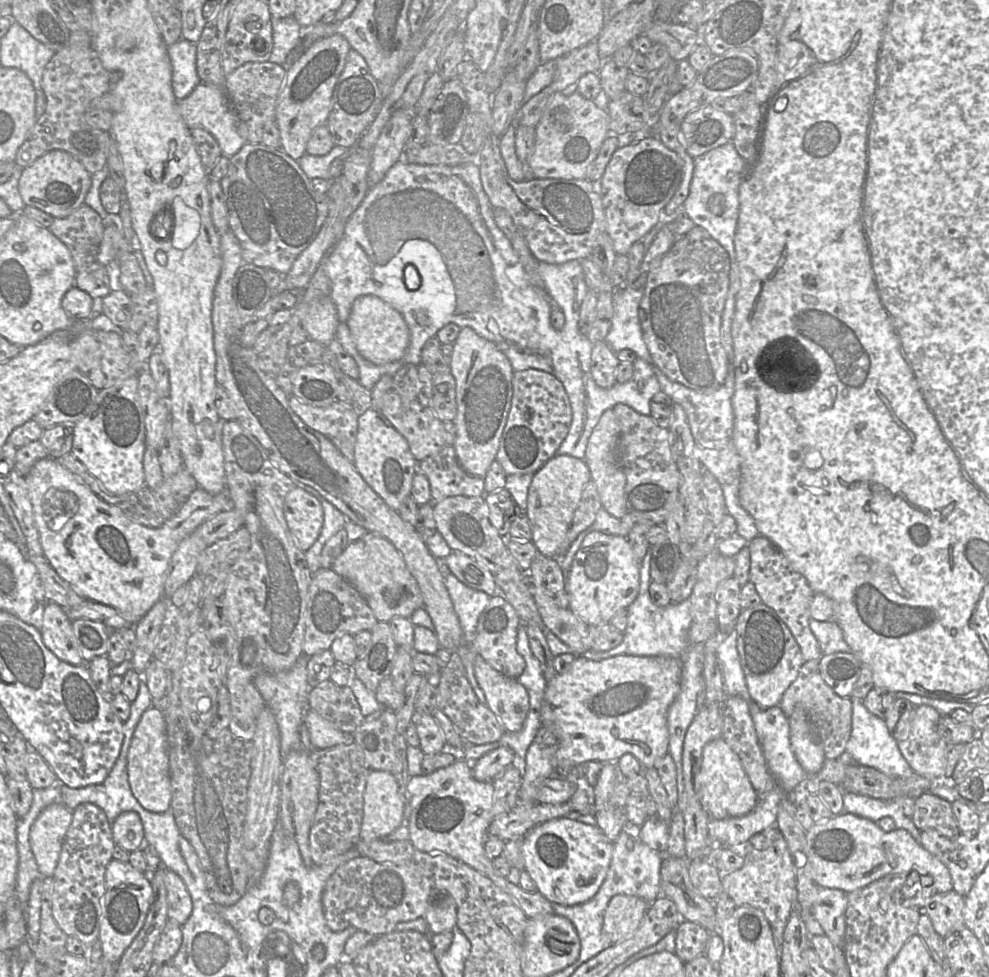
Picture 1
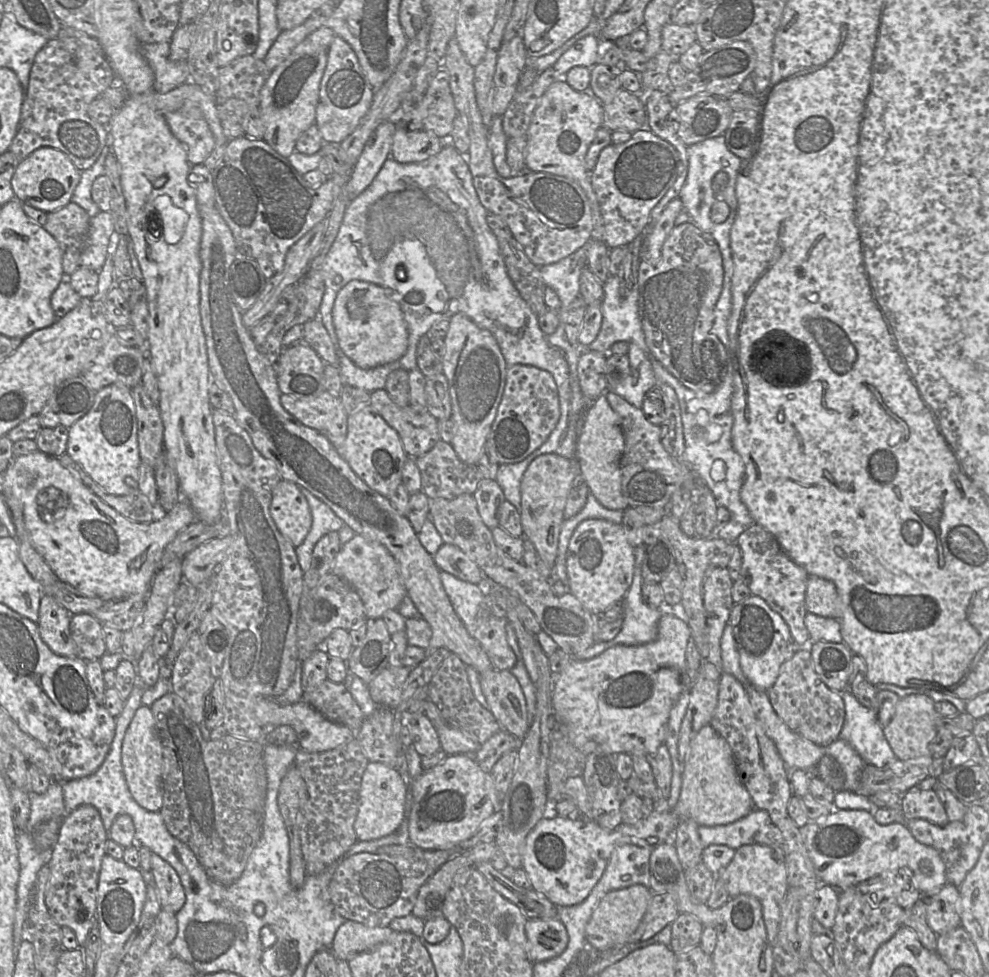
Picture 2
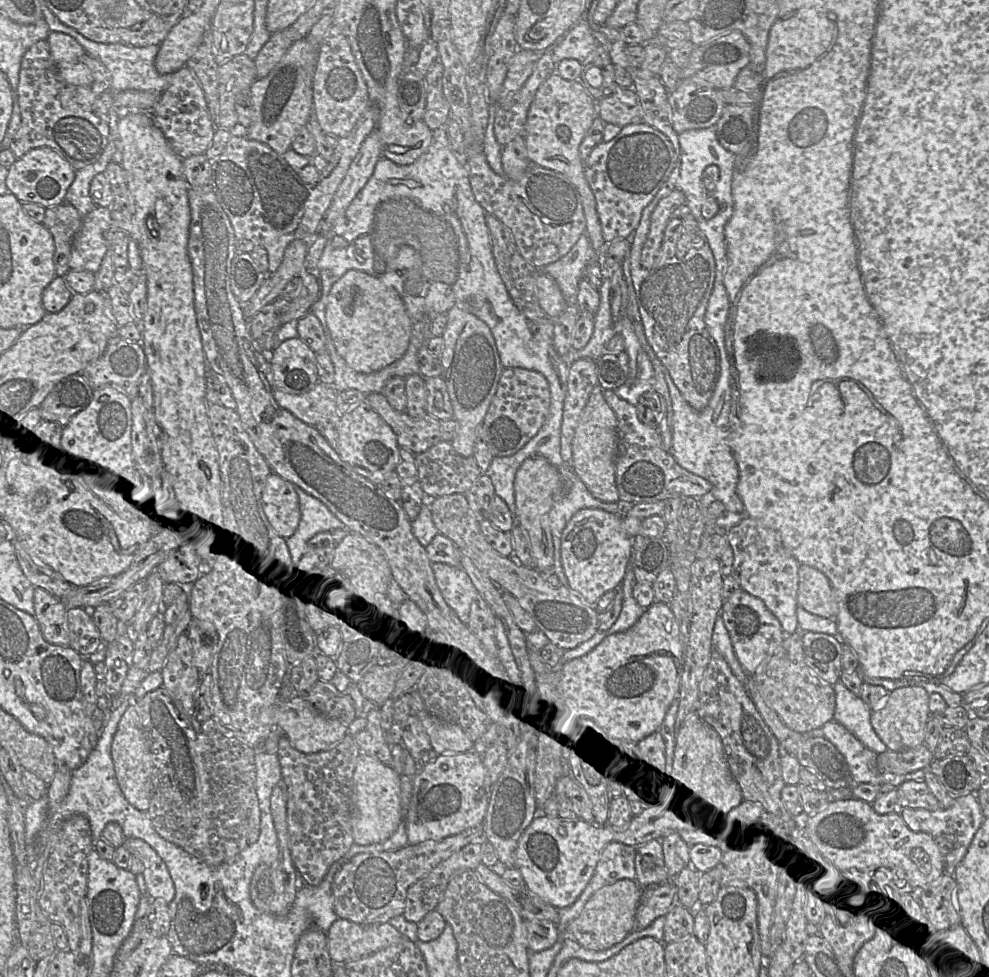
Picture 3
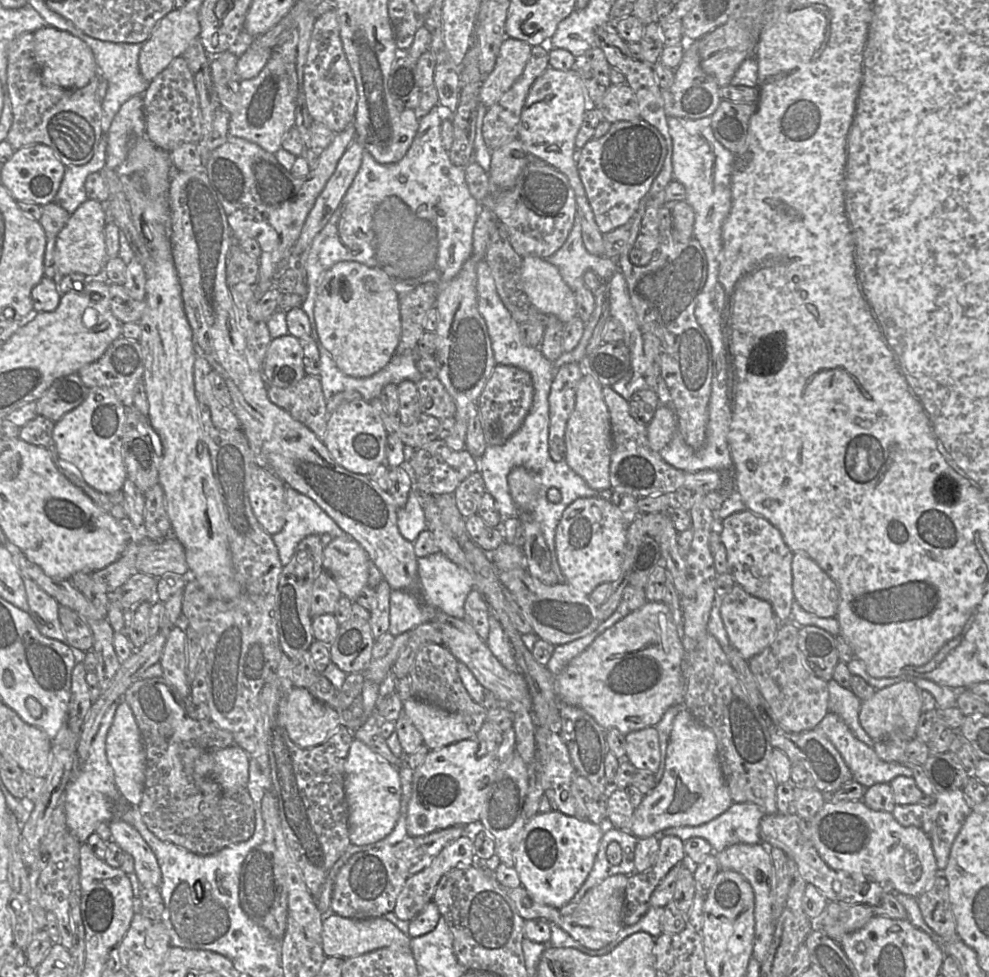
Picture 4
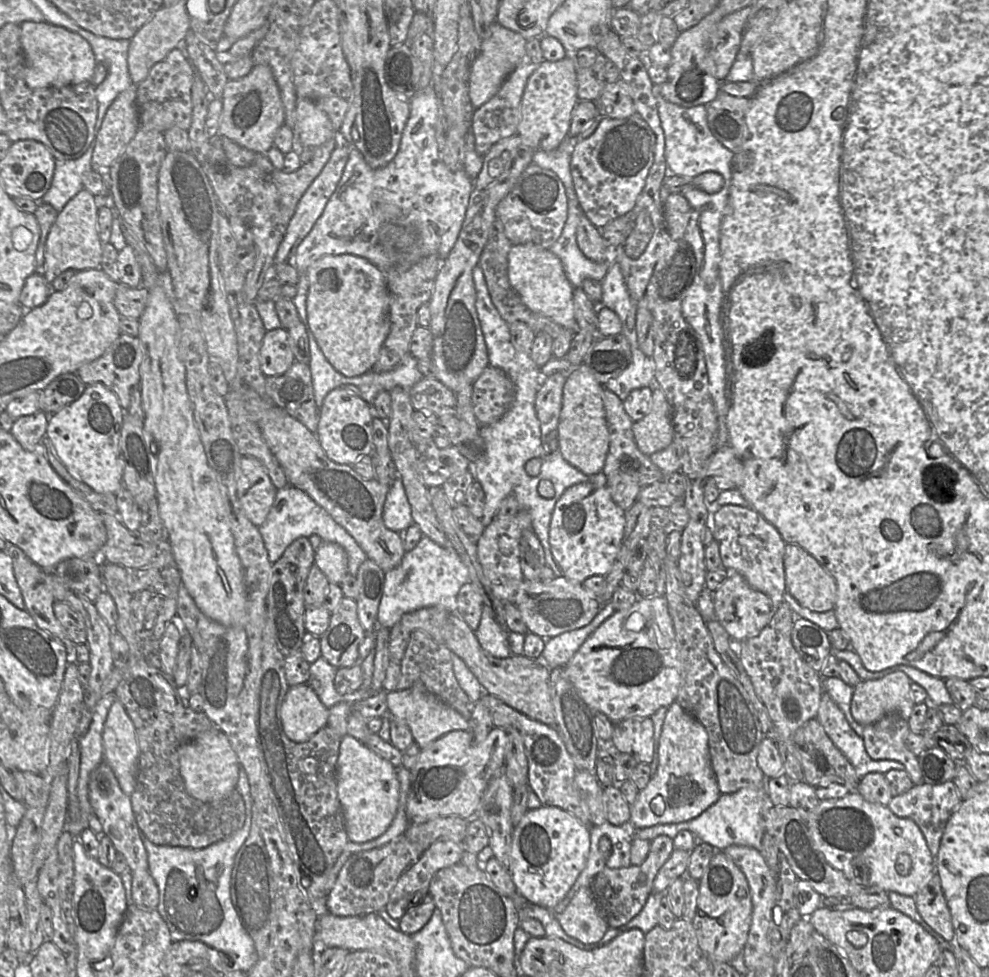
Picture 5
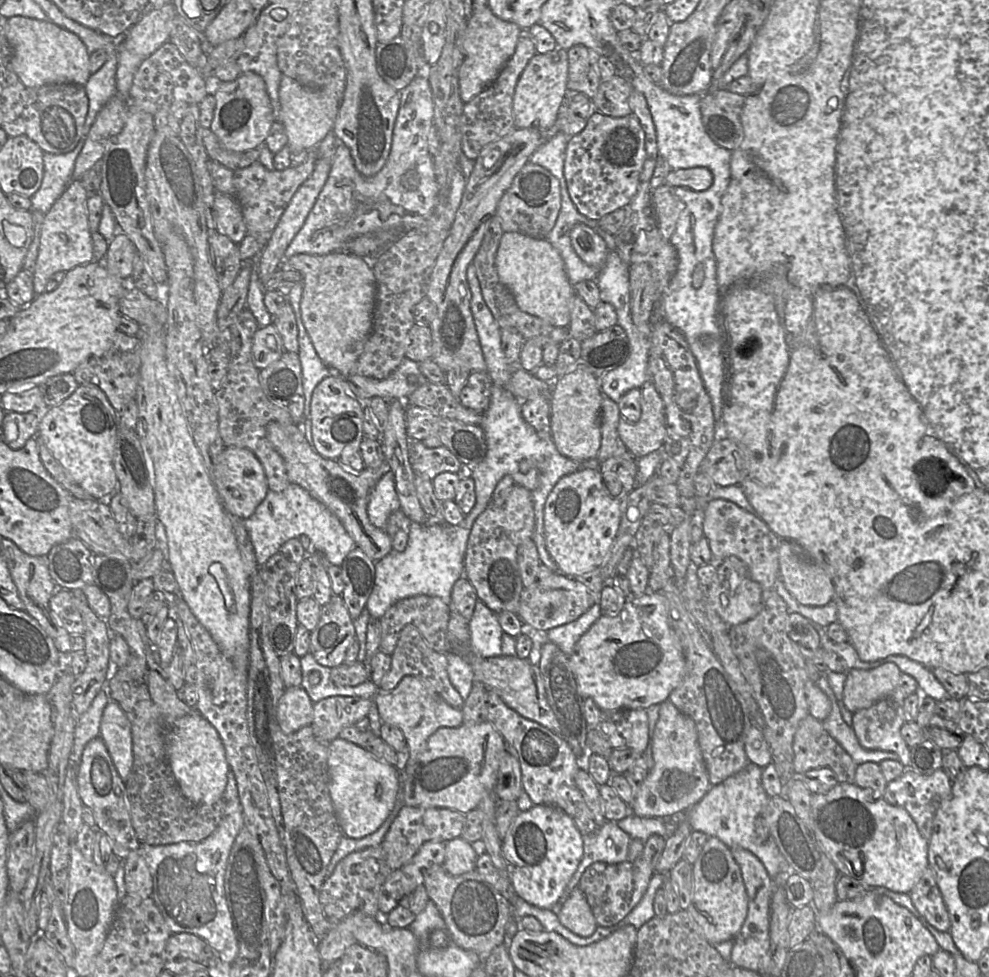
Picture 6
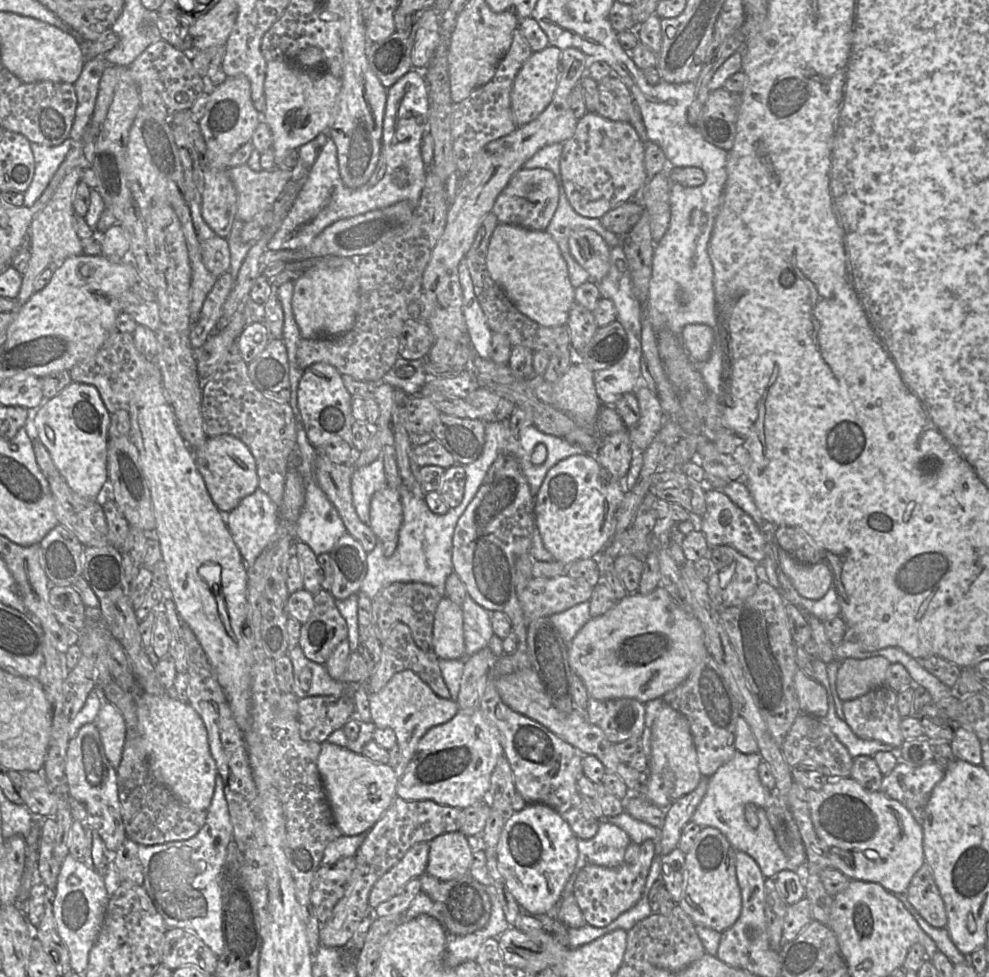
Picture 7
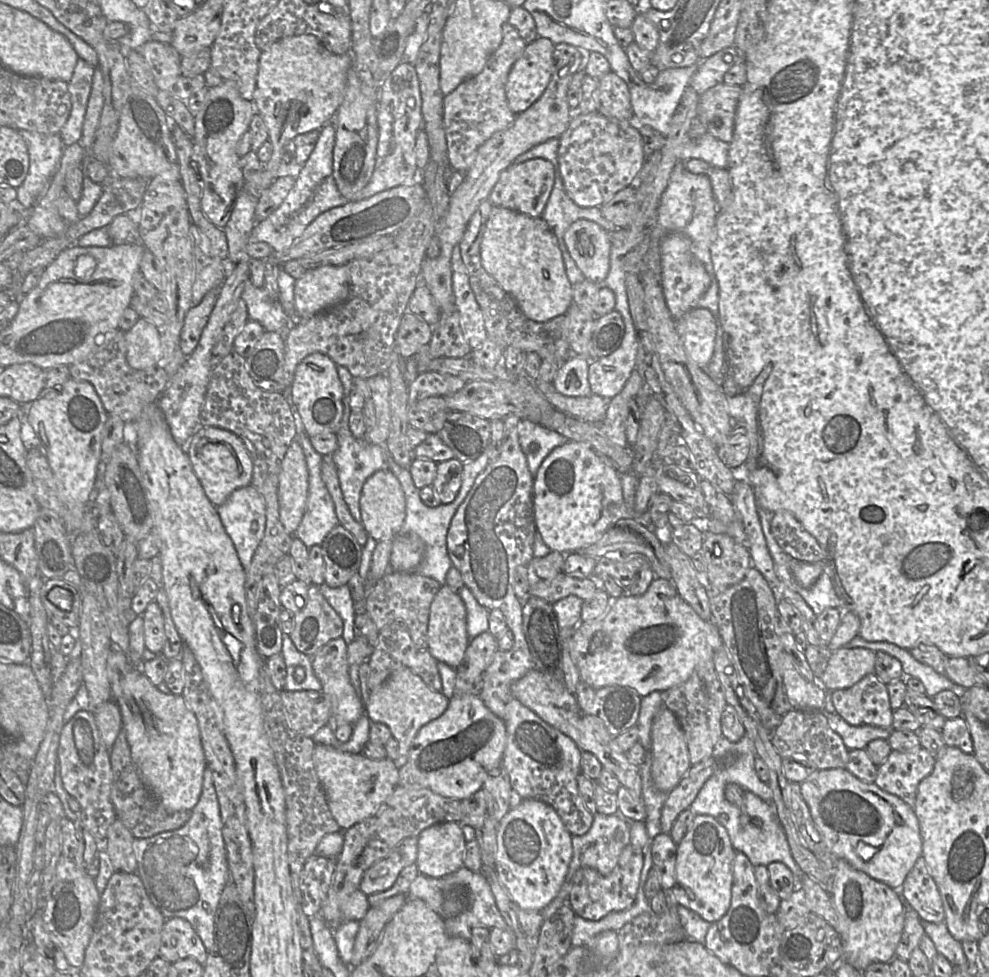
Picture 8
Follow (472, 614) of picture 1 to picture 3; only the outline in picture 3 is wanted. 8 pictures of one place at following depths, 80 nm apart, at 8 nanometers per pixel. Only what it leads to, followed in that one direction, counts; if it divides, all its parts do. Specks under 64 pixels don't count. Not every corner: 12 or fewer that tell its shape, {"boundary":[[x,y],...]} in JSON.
{"boundary":[[430,565],[445,602],[467,625],[480,595],[460,567]]}

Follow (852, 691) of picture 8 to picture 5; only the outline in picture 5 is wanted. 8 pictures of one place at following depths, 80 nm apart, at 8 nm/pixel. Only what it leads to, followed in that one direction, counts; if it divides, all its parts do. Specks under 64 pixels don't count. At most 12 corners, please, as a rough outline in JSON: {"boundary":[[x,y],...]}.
{"boundary":[[890,713],[863,727],[873,759],[901,763],[914,785],[924,783],[908,749],[908,722]]}

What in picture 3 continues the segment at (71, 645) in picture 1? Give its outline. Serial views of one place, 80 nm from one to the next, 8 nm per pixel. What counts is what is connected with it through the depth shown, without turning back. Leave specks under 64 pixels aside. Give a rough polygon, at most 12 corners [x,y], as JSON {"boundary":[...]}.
{"boundary":[[34,589],[34,617],[43,638],[68,647],[66,606]]}

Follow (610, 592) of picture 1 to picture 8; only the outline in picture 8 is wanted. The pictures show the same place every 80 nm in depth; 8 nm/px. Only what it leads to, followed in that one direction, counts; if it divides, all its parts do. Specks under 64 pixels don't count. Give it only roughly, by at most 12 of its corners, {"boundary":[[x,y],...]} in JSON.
{"boundary":[[585,444],[553,449],[533,477],[551,551],[599,541],[621,476]]}

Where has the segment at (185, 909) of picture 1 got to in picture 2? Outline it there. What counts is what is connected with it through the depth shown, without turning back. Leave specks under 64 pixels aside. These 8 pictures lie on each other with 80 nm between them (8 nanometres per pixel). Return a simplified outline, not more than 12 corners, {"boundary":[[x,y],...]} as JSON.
{"boundary":[[151,852],[162,908],[176,914],[186,901],[175,869]]}

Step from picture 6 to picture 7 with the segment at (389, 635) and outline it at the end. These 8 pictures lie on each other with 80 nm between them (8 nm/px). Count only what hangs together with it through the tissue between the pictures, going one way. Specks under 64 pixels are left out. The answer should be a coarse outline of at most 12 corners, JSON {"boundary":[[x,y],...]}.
{"boundary":[[395,582],[371,599],[371,628],[382,644],[402,622],[433,651],[437,606],[428,584]]}

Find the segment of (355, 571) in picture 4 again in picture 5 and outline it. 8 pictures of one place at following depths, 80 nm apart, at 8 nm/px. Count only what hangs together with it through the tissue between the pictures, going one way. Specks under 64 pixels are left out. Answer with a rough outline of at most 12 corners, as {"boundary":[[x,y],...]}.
{"boundary":[[325,542],[315,564],[330,583],[340,585],[349,574],[342,546]]}

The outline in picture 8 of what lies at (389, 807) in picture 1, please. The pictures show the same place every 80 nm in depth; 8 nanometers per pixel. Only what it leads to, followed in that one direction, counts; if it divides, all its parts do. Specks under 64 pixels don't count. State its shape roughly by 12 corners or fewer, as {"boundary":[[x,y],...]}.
{"boundary":[[318,744],[312,756],[342,831],[374,815],[398,785],[391,759]]}

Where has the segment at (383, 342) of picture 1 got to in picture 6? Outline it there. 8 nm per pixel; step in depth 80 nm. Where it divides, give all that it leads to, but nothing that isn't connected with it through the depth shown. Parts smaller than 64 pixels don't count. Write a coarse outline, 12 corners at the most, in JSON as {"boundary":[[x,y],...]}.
{"boundary":[[348,252],[285,255],[301,318],[341,376],[371,332],[371,264]]}

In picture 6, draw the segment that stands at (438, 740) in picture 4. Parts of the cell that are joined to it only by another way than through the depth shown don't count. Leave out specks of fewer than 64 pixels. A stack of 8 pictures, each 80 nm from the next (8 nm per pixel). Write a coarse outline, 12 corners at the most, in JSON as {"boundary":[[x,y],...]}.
{"boundary":[[405,676],[373,698],[383,723],[416,758],[463,713],[426,679]]}

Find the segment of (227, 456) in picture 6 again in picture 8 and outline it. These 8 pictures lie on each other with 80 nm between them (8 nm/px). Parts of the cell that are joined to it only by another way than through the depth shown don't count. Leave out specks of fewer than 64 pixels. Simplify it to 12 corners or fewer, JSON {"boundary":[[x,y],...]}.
{"boundary":[[199,427],[186,454],[215,507],[251,483],[251,457],[225,429]]}

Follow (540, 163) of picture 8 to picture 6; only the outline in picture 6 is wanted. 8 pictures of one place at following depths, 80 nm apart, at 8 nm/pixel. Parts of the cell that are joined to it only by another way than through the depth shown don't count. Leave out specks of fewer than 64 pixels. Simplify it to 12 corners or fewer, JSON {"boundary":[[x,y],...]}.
{"boundary":[[527,163],[495,214],[504,232],[547,239],[558,179]]}

